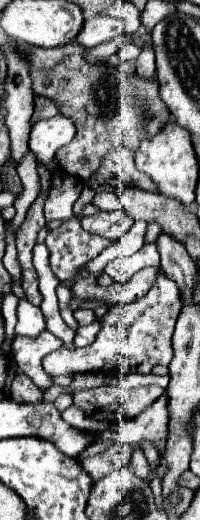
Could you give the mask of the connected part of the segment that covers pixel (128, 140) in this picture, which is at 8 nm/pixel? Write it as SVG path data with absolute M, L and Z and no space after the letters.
M77 42L57 48L23 48L31 60L33 90L53 98L63 114L77 126L77 138L73 138L69 146L59 148L55 158L65 174L81 182L89 182L93 178L109 152L121 146L133 152L139 148L143 138L153 138L159 130L163 130L163 124L171 120L171 112L159 98L157 76L139 78L137 72L129 76L107 62L87 62L87 48Z

